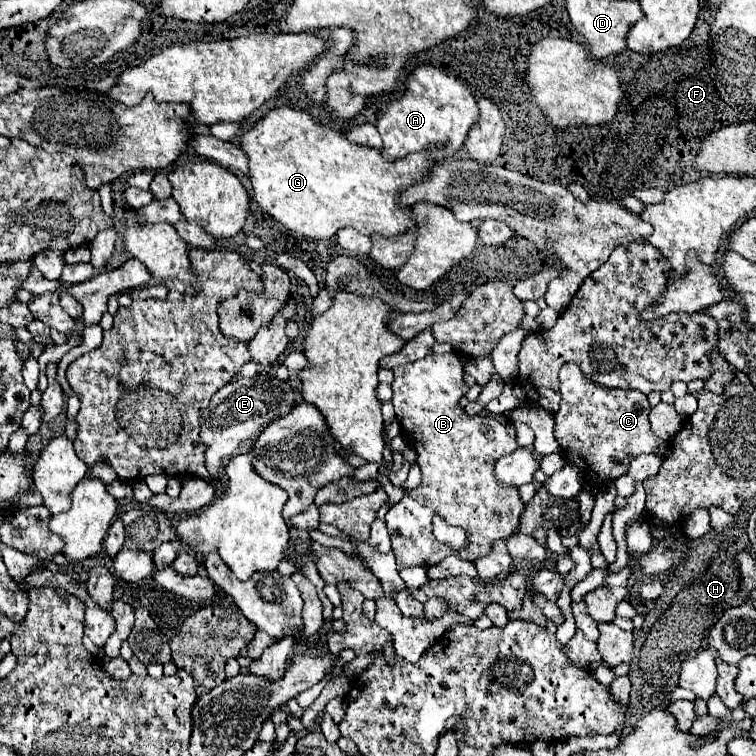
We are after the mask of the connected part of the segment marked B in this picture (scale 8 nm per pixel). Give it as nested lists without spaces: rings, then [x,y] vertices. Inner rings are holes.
[[[431,353],[419,361],[395,367],[393,373],[393,395],[411,395],[395,411],[401,435],[405,433],[407,443],[417,451],[417,465],[423,473],[421,485],[407,491],[385,517],[399,569],[409,565],[435,565],[455,553],[435,539],[435,515],[443,515],[449,525],[459,525],[469,531],[469,547],[459,551],[461,559],[475,561],[487,557],[493,541],[509,539],[517,531],[521,513],[525,511],[519,491],[501,485],[493,473],[497,459],[517,449],[515,425],[501,421],[503,417],[469,417],[461,411],[459,399],[465,397],[469,385],[463,381],[463,363],[455,353]],[[415,395],[423,395],[423,403]]]

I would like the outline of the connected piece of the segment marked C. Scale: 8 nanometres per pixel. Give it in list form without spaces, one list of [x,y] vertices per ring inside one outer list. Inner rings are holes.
[[[565,363],[559,371],[561,407],[555,413],[555,439],[565,457],[575,463],[585,483],[601,489],[607,481],[627,473],[633,457],[657,451],[665,441],[651,431],[647,395],[635,389],[609,389],[593,383],[577,363]]]

